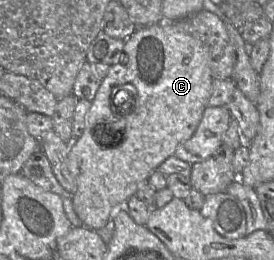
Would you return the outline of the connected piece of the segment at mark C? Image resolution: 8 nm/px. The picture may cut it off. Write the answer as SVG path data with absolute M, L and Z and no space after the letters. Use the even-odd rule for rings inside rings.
M160 22L158 24L137 27L134 33L125 40L123 53L127 56L127 63L113 64L109 67L108 74L101 80L98 91L91 101L91 107L85 116L85 128L83 134L76 140L73 140L69 145L68 153L68 169L75 183L75 192L71 195L73 209L83 226L91 230L98 231L104 228L113 219L110 217L112 208L116 206L124 206L127 200L136 195L140 184L147 182L150 175L158 169L158 167L170 156L174 156L177 146L192 137L196 131L202 118L205 108L208 106L208 101L211 95L213 77L210 69L210 55L208 47L199 39L180 31L174 25L174 22ZM131 84L135 88L135 96L132 98L129 105L133 102L133 109L130 112L122 113L121 110L128 107L115 107L112 103L113 91L118 91L120 86Z

